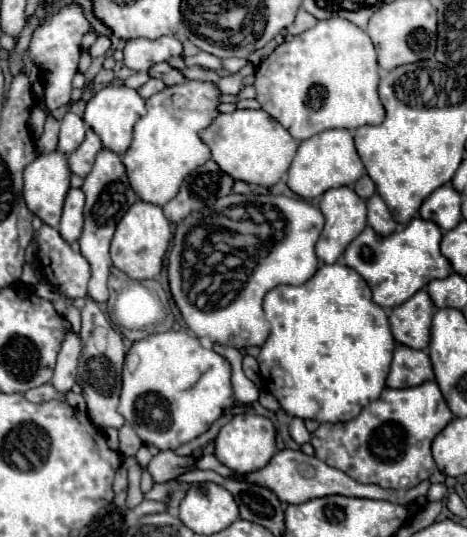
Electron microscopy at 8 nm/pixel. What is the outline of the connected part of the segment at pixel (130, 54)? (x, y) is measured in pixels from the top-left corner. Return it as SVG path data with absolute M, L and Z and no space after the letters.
M160 37L160 39L130 39L124 47L126 67L134 71L148 71L152 65L166 61L170 57L182 55L182 43L176 37Z

